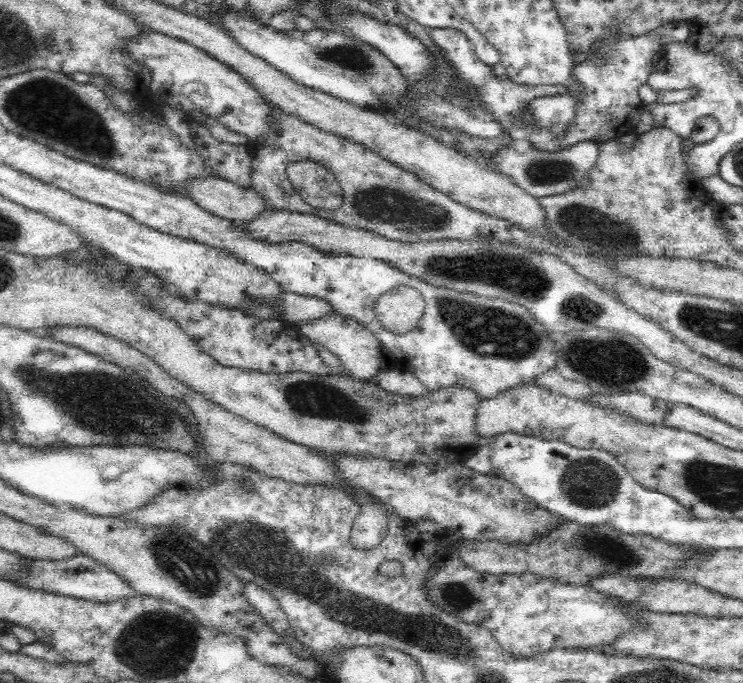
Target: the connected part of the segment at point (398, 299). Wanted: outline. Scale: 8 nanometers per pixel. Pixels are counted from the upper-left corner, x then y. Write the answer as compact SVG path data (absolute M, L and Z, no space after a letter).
M385 292L375 304L377 322L393 333L406 334L416 328L425 310L425 301L421 292L412 292L412 296L404 296L402 292Z

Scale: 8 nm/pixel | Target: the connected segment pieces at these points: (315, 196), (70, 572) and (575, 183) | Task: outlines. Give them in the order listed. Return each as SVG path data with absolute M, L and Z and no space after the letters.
M306 161L287 167L295 191L315 209L336 210L342 204L342 189L327 168Z
M76 554L66 560L37 560L31 564L31 574L23 584L29 589L54 593L60 596L81 598L87 601L111 603L136 595L126 578L98 563L89 556Z
M582 140L554 152L538 150L532 145L528 149L520 150L509 144L495 150L489 157L484 157L483 161L486 168L506 175L512 183L539 199L569 190L585 189L591 183L591 170L595 168L599 152L599 143L594 140Z

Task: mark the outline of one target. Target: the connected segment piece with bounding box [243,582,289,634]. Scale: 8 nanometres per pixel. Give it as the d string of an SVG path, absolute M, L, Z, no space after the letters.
M243 582L243 593L250 605L266 620L274 632L284 634L288 630L288 619L280 608L277 598L274 598L267 590L260 588L254 582Z

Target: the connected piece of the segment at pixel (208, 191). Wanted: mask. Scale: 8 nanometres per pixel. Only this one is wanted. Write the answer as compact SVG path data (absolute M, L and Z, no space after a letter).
M220 177L194 179L183 188L182 195L191 198L200 208L238 225L254 220L270 208L254 189Z

